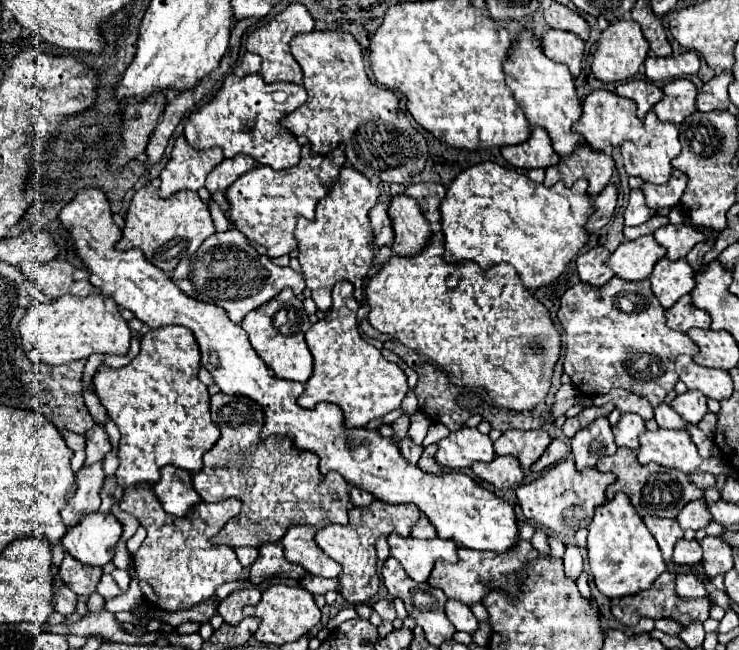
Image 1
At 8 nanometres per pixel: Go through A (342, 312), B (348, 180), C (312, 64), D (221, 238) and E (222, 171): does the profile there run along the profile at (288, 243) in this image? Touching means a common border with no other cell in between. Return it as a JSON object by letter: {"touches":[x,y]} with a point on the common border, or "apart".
{"A":"apart","B":{"touches":[314,209]},"C":{"touches":[327,152]},"D":{"touches":[251,244]},"E":{"touches":[239,176]}}

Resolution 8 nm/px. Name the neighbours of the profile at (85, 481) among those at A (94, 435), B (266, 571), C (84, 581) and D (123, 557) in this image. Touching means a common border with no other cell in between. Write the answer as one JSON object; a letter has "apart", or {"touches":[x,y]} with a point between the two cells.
{"A":{"touches":[94,463]},"B":"apart","C":"apart","D":"apart"}

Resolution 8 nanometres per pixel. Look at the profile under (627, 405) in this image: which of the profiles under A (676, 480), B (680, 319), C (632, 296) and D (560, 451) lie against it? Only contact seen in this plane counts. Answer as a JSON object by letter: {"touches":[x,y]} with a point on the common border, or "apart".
{"A":"apart","B":"apart","C":{"touches":[627,391]},"D":"apart"}

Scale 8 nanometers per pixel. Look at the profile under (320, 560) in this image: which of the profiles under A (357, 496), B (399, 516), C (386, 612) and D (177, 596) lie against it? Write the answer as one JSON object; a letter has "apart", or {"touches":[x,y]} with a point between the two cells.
{"A":"apart","B":{"touches":[326,555]},"C":"apart","D":"apart"}

